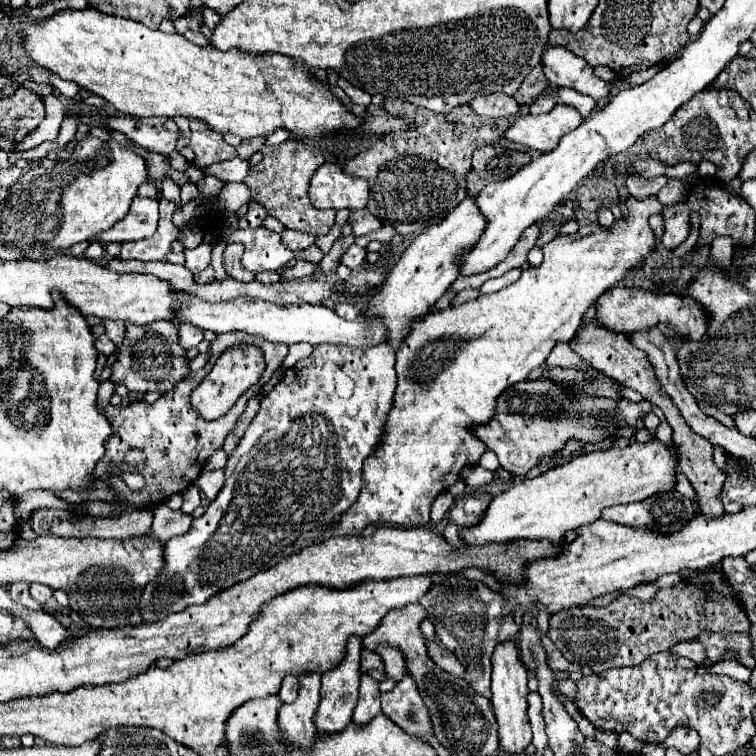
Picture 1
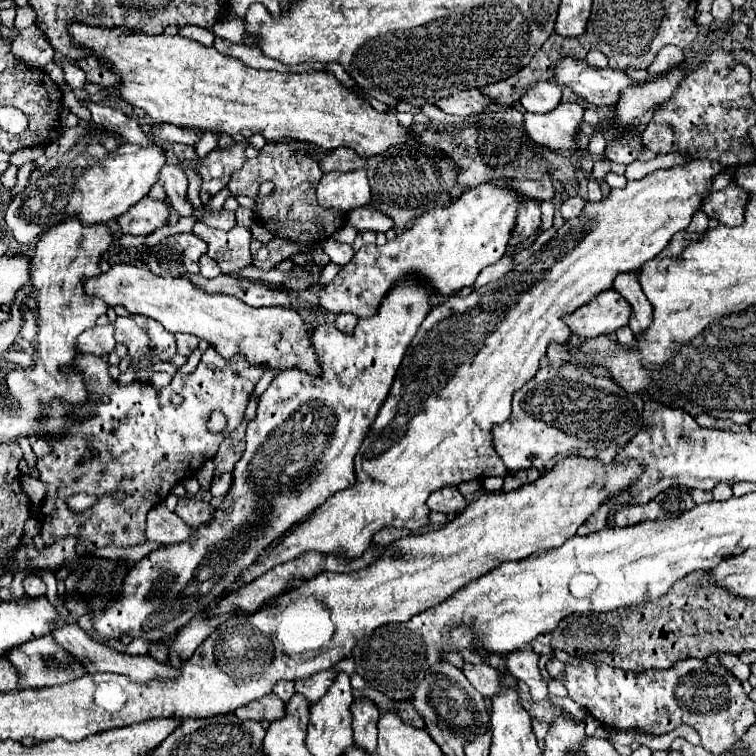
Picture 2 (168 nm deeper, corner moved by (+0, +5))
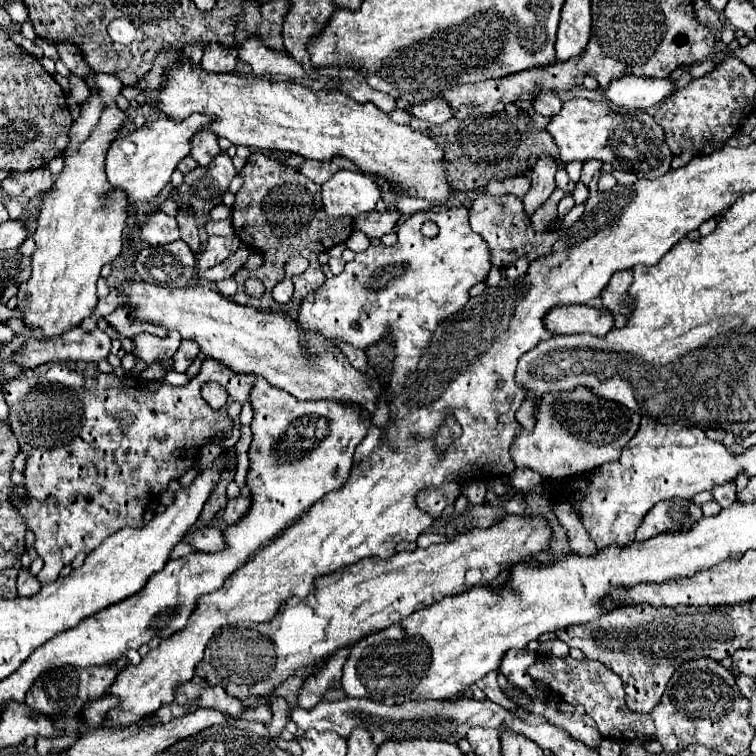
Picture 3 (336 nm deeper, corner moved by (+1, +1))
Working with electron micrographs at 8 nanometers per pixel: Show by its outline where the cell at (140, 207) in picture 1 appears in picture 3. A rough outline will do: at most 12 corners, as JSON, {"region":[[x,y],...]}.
{"region":[[153,212],[141,228],[151,246],[179,240],[179,224]]}

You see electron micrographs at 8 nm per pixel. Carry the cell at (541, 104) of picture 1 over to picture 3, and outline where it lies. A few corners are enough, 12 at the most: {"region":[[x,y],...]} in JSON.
{"region":[[541,92],[535,110],[541,116],[555,116],[563,102],[553,92]]}

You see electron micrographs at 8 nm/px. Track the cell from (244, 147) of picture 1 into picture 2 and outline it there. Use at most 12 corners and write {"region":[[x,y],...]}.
{"region":[[248,140],[212,150],[198,174],[206,204],[248,158]]}

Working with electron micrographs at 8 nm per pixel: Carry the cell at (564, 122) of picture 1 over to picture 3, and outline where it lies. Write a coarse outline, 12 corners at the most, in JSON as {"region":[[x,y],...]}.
{"region":[[573,98],[551,118],[563,164],[595,158],[637,178],[671,170],[645,110]]}

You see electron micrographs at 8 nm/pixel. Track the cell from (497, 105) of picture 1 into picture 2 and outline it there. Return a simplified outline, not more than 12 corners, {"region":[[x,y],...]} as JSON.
{"region":[[462,90],[438,102],[448,114],[480,114],[492,104],[482,90]]}

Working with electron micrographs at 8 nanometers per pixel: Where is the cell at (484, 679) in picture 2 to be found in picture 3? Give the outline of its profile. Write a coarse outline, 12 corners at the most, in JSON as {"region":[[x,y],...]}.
{"region":[[517,688],[509,698],[547,722],[565,728],[575,740],[599,748],[603,736],[591,716],[561,714],[555,702],[533,700]]}

